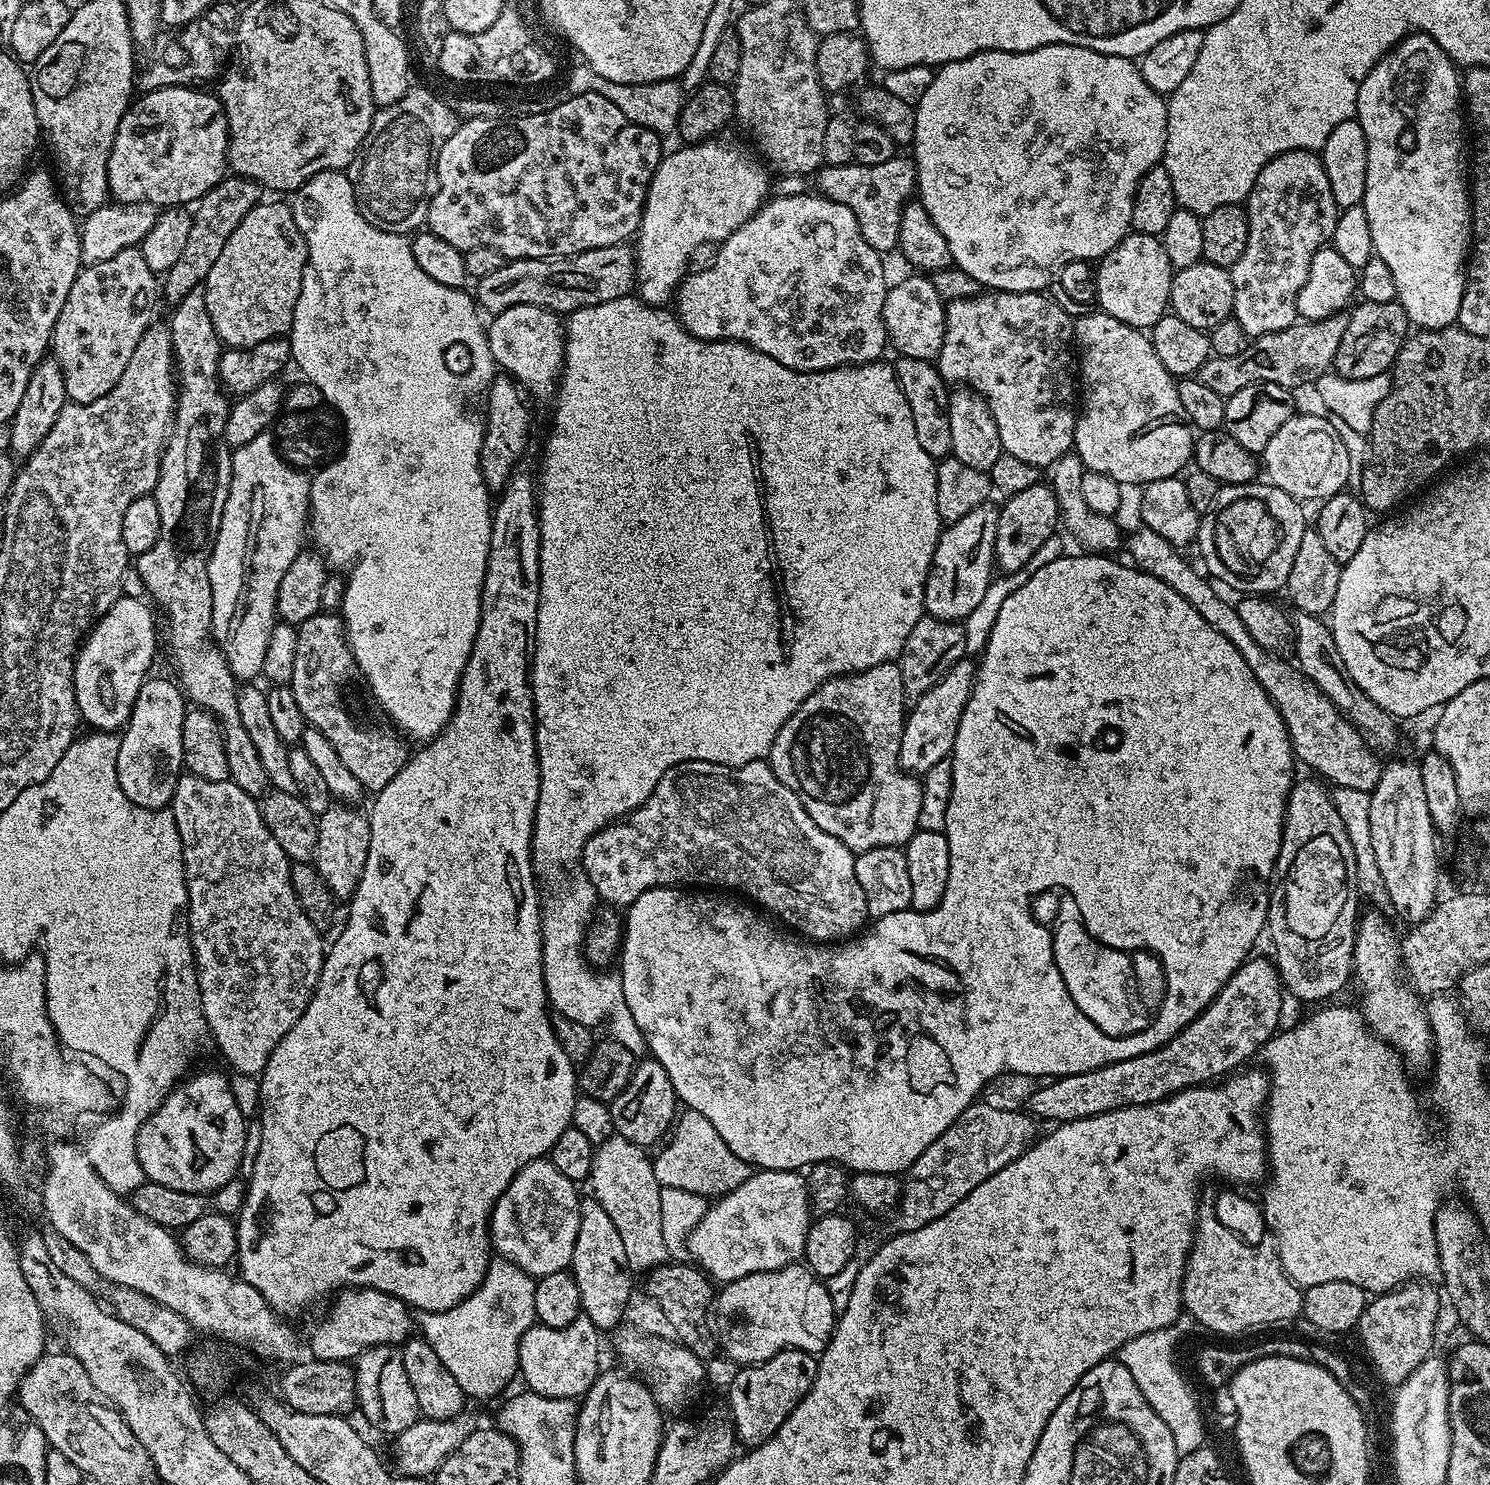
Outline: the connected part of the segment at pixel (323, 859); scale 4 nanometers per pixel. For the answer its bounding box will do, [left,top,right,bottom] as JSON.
[314,802,370,898]

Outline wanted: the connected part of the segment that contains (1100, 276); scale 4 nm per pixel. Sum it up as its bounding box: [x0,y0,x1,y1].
[1095,232,1174,330]

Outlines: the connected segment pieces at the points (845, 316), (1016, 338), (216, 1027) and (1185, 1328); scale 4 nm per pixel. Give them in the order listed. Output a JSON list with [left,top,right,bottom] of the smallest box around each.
[[674,194,890,372],[934,290,1078,470],[170,774,326,1076],[1118,1314,1206,1456]]

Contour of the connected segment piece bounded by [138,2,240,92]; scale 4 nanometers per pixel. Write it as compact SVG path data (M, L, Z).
M213 3L212 7L200 17L192 20L179 29L173 44L164 44L156 52L156 57L144 68L144 73L139 73L138 84L144 92L153 92L155 88L171 88L173 86L204 86L207 80L219 81L223 77L233 55L236 43L236 23L240 20L240 12L232 4Z

